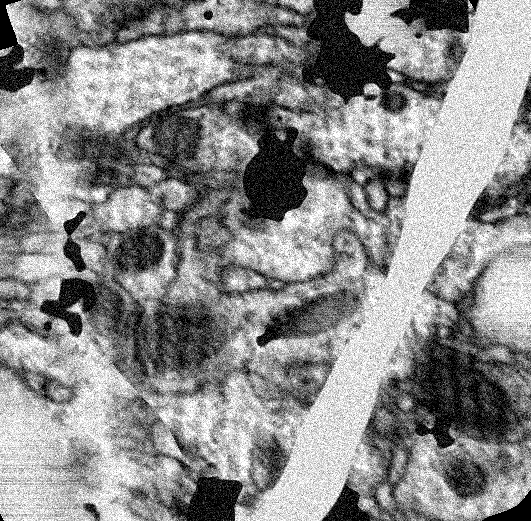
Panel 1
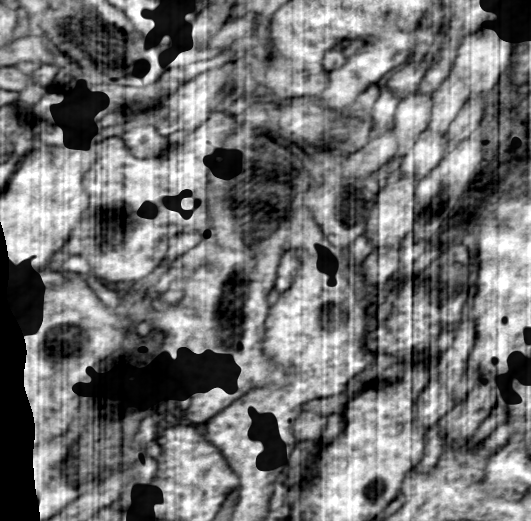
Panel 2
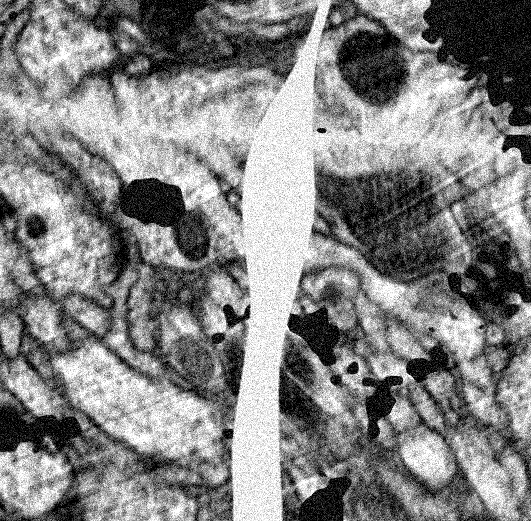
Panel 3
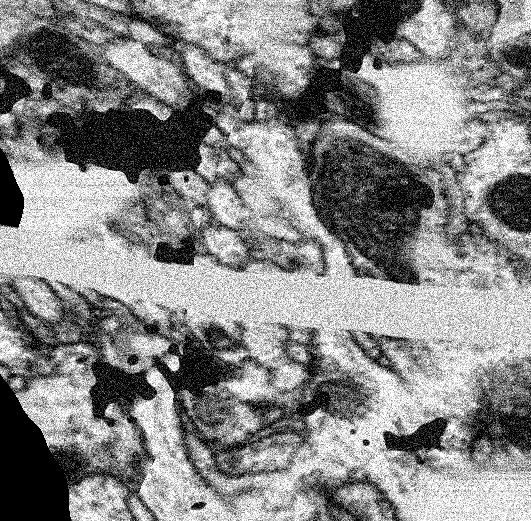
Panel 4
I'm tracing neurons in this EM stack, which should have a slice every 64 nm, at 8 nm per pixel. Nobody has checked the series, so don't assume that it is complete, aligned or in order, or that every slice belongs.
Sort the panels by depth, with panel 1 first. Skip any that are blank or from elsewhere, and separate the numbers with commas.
1, 2, 3, 4

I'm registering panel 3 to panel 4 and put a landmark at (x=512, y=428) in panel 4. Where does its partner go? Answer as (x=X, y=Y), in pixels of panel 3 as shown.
(x=162, y=37)

